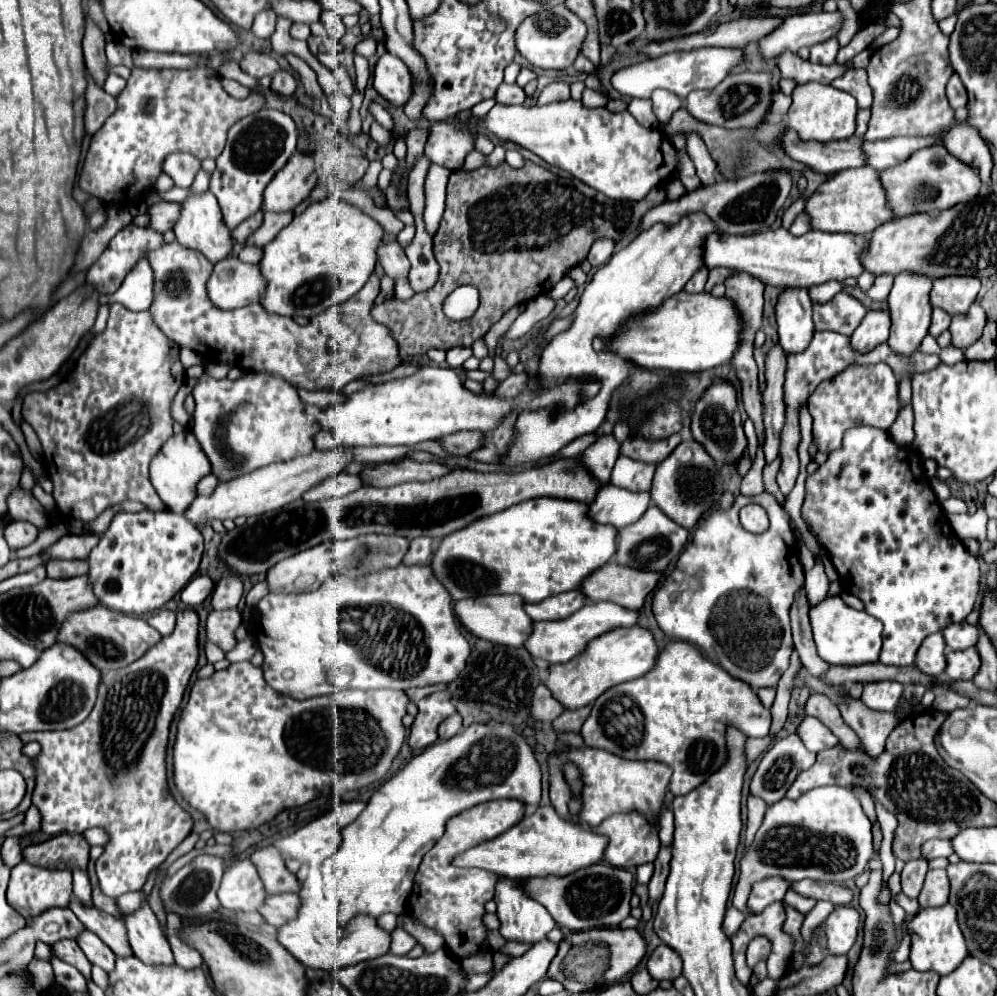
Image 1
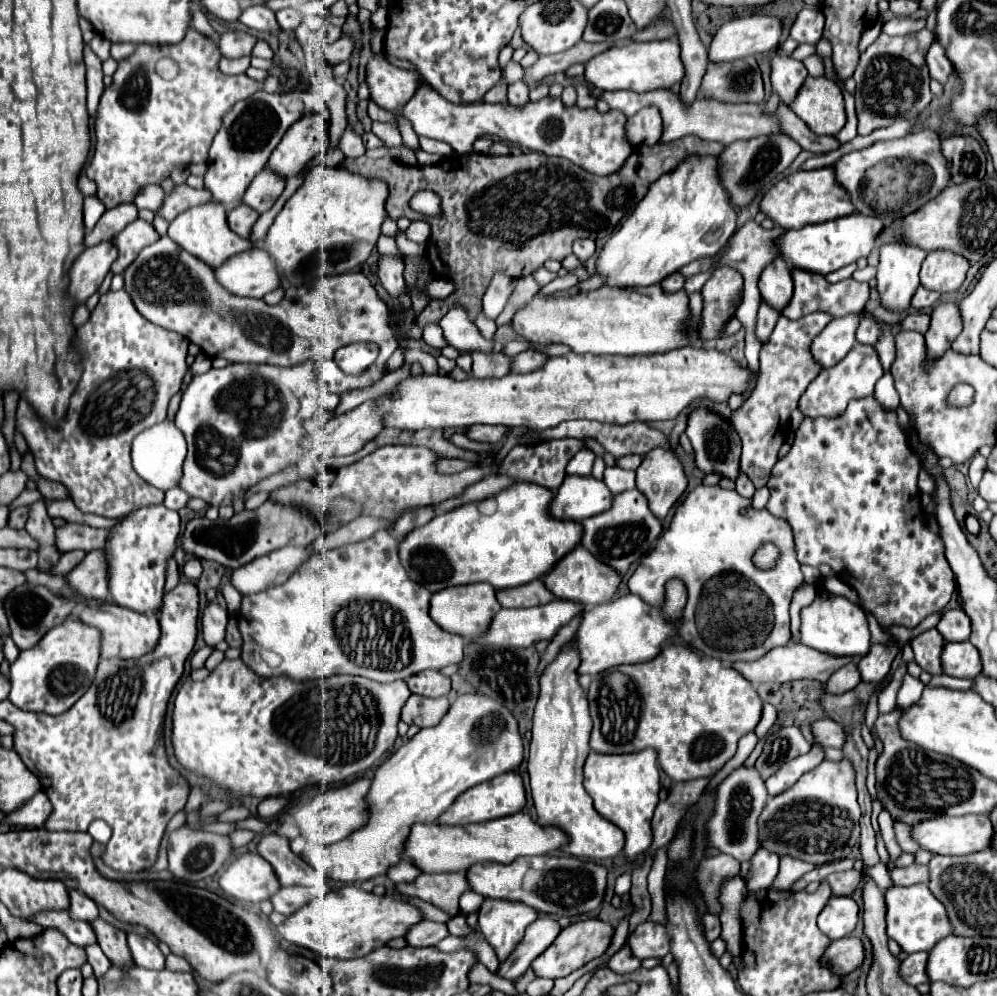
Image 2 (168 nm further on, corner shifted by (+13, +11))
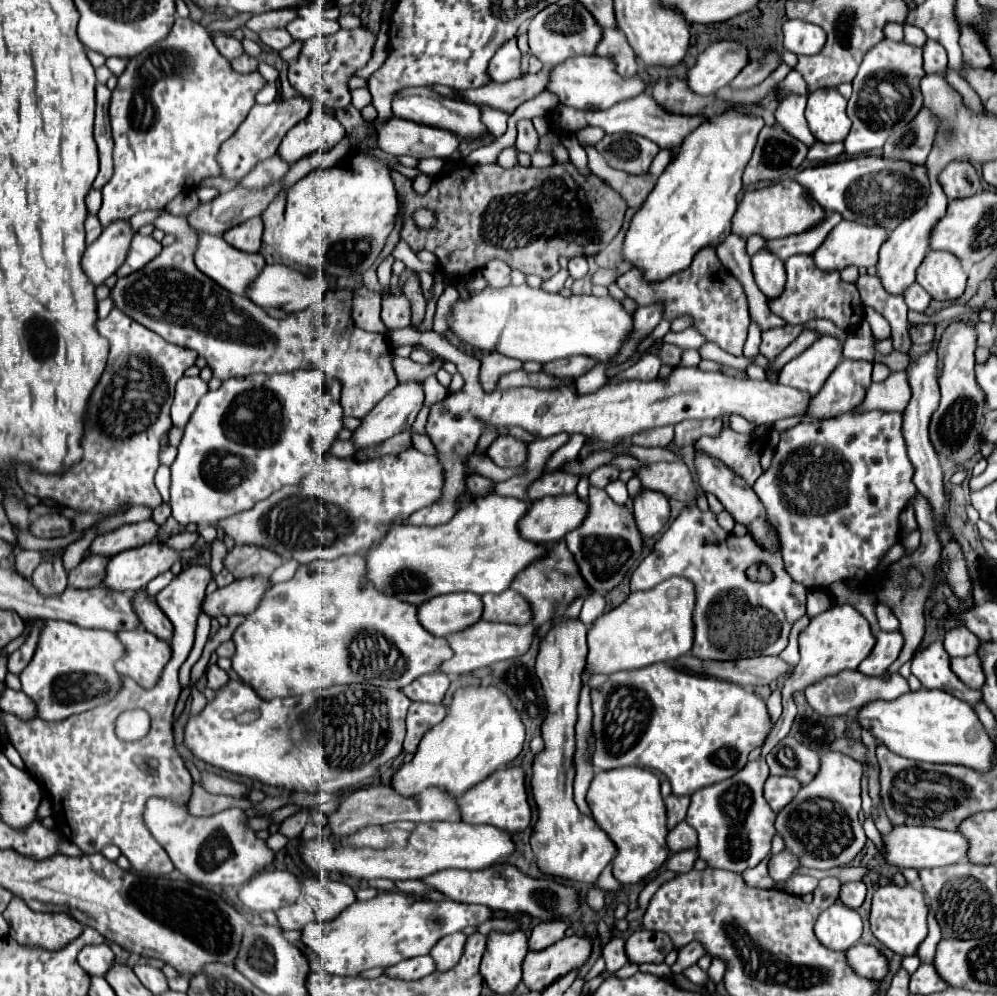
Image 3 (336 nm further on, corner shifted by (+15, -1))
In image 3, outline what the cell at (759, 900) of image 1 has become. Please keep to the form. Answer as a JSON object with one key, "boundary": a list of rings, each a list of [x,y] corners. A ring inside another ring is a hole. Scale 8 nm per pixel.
{"boundary":[[[789,848],[781,850],[779,854],[773,854],[769,860],[769,874],[777,882],[785,882],[801,864],[797,862],[797,856],[789,852]]]}

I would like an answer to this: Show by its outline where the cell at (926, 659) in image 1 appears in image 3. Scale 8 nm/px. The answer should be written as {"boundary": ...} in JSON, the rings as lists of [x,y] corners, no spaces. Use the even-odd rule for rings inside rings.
{"boundary":[[[933,642],[923,652],[917,652],[911,666],[913,674],[921,680],[925,688],[937,688],[957,696],[971,708],[981,702],[981,690],[967,688],[951,670],[951,658],[943,648],[943,642]]]}

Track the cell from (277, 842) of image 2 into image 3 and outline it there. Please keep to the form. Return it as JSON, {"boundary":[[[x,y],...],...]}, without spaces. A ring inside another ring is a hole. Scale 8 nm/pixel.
{"boundary":[[[325,876],[303,880],[303,896],[313,906],[321,922],[333,920],[339,912],[355,902],[355,892],[347,884]]]}

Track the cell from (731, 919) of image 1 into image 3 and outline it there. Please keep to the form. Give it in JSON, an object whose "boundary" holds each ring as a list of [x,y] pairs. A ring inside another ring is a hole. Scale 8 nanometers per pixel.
{"boundary":[[[697,942],[687,944],[685,948],[679,950],[679,958],[677,958],[677,962],[671,966],[671,972],[673,974],[681,974],[685,968],[693,966],[703,954],[705,954],[705,950],[701,948],[701,944],[697,944]]]}

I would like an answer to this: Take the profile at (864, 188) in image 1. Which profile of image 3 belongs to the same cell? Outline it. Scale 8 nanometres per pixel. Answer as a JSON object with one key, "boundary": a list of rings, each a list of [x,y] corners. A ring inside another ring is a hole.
{"boundary":[[[783,180],[773,186],[749,190],[737,206],[737,212],[731,220],[731,232],[741,238],[759,234],[769,242],[775,238],[785,238],[785,236],[803,232],[805,228],[811,228],[813,224],[817,224],[821,216],[825,216],[823,208],[813,198],[809,198],[807,192],[795,180]]]}

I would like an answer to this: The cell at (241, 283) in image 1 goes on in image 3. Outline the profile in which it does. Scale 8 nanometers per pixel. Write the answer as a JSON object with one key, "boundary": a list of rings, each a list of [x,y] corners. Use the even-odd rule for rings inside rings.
{"boundary":[[[271,264],[271,266],[265,266],[261,276],[249,286],[247,298],[253,300],[255,304],[259,304],[261,308],[283,308],[283,306],[287,306],[287,312],[291,314],[291,312],[305,310],[313,304],[319,304],[323,300],[325,292],[327,292],[327,282],[323,278],[305,276],[299,270],[287,268],[285,264]]]}

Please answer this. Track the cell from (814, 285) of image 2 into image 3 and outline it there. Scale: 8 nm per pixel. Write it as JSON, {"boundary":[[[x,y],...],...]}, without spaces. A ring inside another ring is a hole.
{"boundary":[[[797,254],[785,260],[785,272],[787,272],[785,288],[777,298],[769,300],[769,308],[773,314],[781,316],[787,324],[805,324],[815,318],[827,318],[837,328],[849,330],[863,320],[863,304],[857,286],[843,282],[837,270],[833,272],[821,270],[815,266],[811,254],[803,254],[803,256]]]}

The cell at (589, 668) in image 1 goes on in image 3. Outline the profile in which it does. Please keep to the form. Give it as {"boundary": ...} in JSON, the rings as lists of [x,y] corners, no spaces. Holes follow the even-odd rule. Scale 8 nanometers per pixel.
{"boundary":[[[673,576],[655,588],[631,592],[623,604],[601,614],[587,632],[589,672],[615,674],[621,670],[637,670],[655,662],[669,662],[691,652],[695,636],[693,608],[695,584],[687,578]]]}

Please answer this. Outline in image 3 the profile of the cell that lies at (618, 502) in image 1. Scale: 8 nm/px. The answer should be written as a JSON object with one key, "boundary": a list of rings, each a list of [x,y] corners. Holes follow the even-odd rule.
{"boundary":[[[577,494],[533,500],[525,516],[519,520],[519,534],[529,542],[549,546],[553,540],[561,540],[565,532],[571,532],[571,528],[581,524],[585,508],[587,502],[579,500]]]}

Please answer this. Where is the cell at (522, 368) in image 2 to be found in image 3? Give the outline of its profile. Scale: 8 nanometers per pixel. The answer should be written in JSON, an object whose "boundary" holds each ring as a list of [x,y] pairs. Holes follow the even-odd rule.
{"boundary":[[[571,356],[565,360],[553,360],[549,364],[545,364],[545,372],[553,374],[553,376],[583,376],[585,372],[589,372],[589,368],[593,368],[597,364],[597,358],[591,356]]]}

